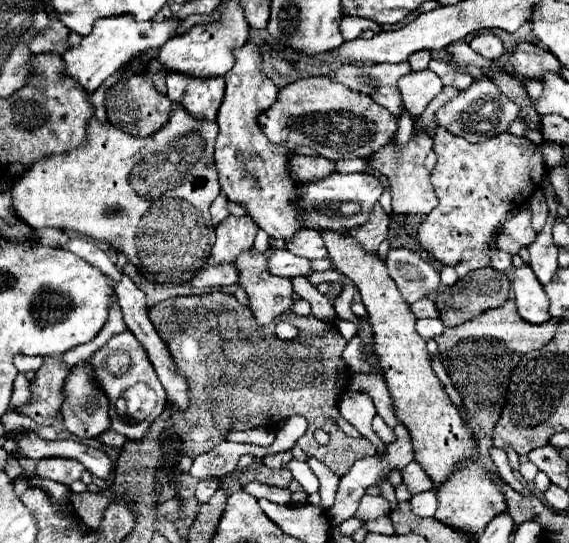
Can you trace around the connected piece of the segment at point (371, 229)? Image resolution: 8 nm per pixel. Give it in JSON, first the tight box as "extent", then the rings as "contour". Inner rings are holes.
{"extent":[348,202,390,253],"contour":[[[377,202],[372,209],[372,213],[370,213],[370,219],[360,227],[348,229],[348,235],[354,237],[362,245],[364,251],[374,253],[378,249],[378,245],[386,239],[388,221],[390,221],[388,215],[382,211],[380,203]]]}

